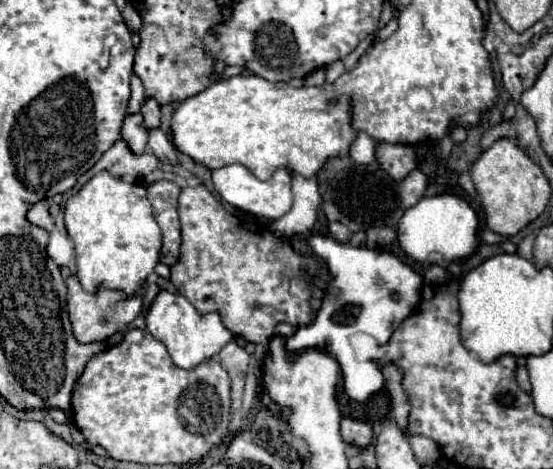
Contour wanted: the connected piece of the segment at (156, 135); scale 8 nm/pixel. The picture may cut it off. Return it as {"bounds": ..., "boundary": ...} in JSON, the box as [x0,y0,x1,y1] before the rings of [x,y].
{"bounds":[148,130,178,164],"boundary":[[[152,130],[148,132],[148,146],[152,148],[152,152],[156,154],[156,158],[164,164],[178,164],[178,152],[172,146],[170,138],[162,132],[162,130]]]}

